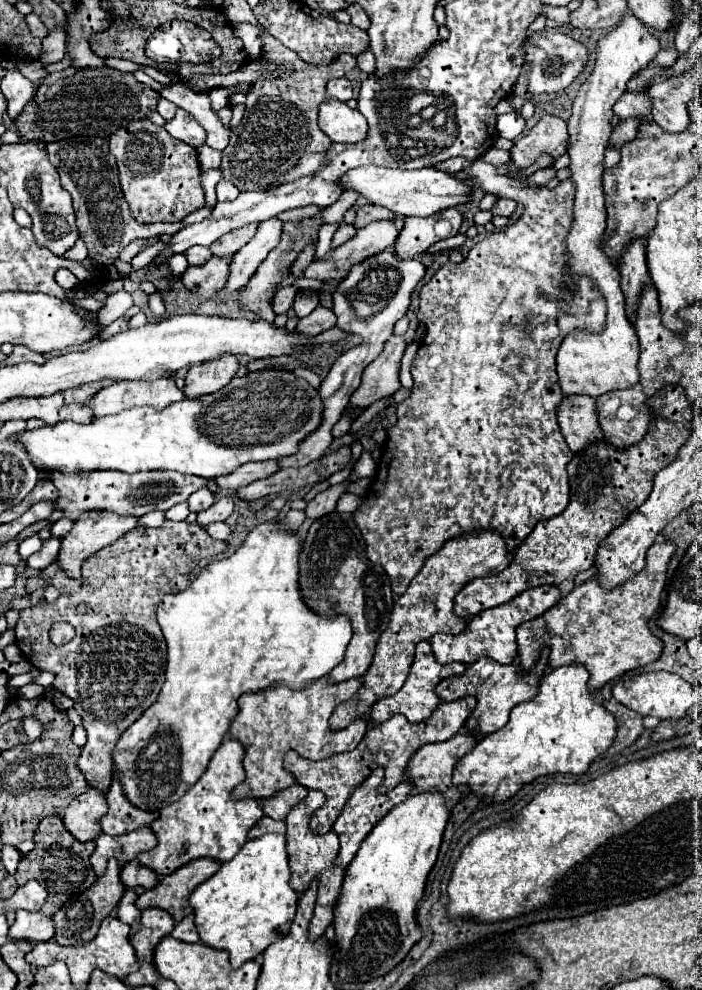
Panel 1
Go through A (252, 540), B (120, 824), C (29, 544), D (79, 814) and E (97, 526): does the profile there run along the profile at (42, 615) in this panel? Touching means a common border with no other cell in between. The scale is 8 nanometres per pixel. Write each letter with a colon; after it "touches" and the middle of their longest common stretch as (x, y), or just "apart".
A: touches (164, 671)
B: touches (110, 782)
C: apart
D: touches (96, 788)
E: touches (103, 547)

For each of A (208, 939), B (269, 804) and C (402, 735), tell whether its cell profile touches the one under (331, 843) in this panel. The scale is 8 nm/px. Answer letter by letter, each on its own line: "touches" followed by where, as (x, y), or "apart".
A: touches (288, 866)
B: touches (296, 804)
C: touches (315, 810)

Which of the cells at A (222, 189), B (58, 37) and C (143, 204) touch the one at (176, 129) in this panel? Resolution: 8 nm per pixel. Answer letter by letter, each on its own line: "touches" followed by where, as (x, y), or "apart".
A: apart
B: apart
C: touches (178, 138)

